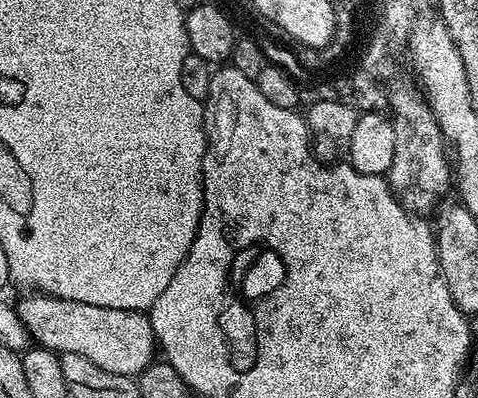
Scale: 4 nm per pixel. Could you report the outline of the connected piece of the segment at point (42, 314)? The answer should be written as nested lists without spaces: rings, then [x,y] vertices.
[[[36,291],[23,295],[27,296],[20,298],[17,311],[28,337],[40,348],[47,348],[50,352],[60,354],[64,352],[81,354],[84,358],[89,358],[89,362],[101,366],[101,370],[109,370],[109,374],[121,374],[132,378],[138,377],[139,373],[144,372],[156,359],[157,341],[150,315],[133,310],[113,310],[105,306],[89,306],[89,302],[73,302]]]

